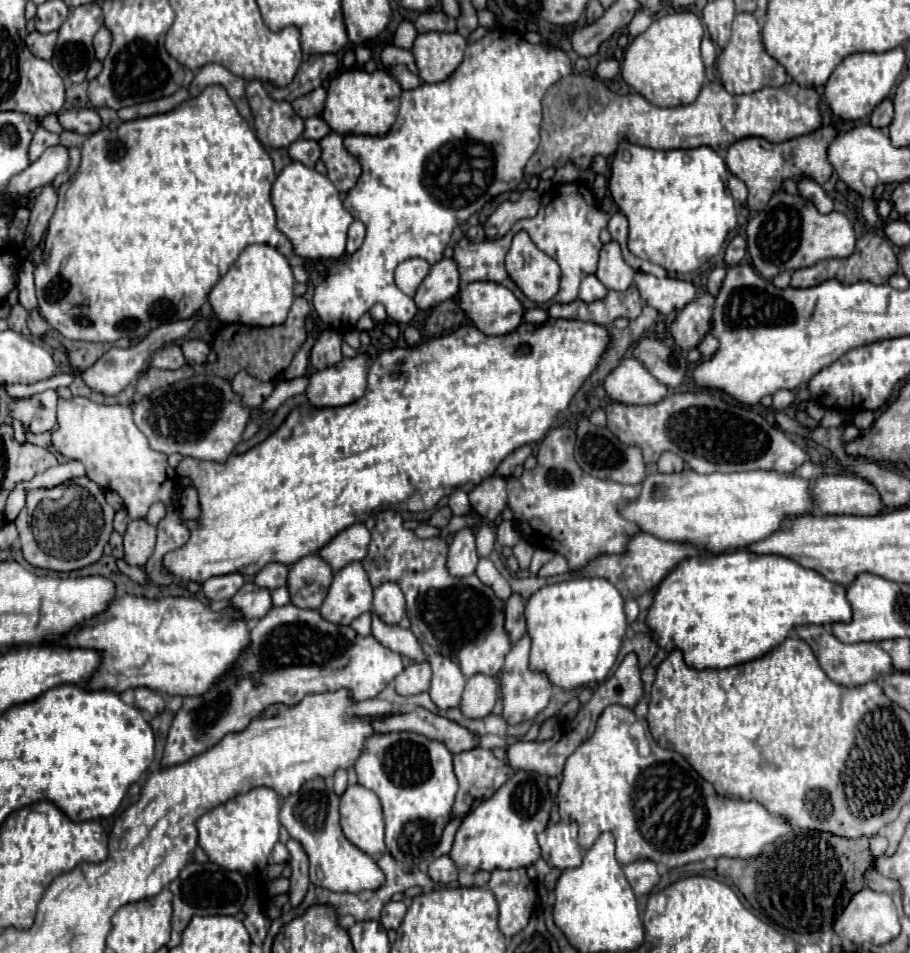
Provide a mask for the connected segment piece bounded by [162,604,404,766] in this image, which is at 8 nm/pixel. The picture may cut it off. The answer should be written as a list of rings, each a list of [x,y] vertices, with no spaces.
[[[294,604],[272,608],[250,628],[250,644],[240,652],[236,662],[216,680],[216,684],[202,696],[186,696],[182,700],[182,706],[176,712],[168,732],[162,766],[182,764],[210,750],[226,734],[246,730],[250,720],[262,716],[262,712],[266,712],[266,708],[274,704],[294,706],[300,704],[300,700],[308,694],[338,692],[342,688],[350,688],[356,702],[376,698],[402,670],[402,656],[382,646],[374,636],[358,636],[350,626],[332,624],[324,620],[316,610],[302,610]]]

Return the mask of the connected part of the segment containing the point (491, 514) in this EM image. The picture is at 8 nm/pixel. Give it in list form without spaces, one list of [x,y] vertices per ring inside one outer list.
[[[490,476],[482,480],[482,484],[478,484],[474,490],[470,490],[468,498],[472,512],[476,512],[486,522],[494,522],[506,508],[506,482],[504,478]]]

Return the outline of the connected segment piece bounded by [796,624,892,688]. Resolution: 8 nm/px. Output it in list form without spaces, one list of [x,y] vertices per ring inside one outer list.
[[[810,624],[810,626],[798,626],[796,632],[798,632],[798,638],[802,638],[802,640],[806,640],[810,644],[810,648],[814,650],[814,654],[816,654],[816,658],[820,662],[820,668],[836,684],[852,688],[852,686],[860,686],[860,684],[866,684],[866,682],[874,680],[882,672],[890,672],[892,670],[890,656],[876,642],[844,644],[844,642],[840,642],[830,632],[828,626],[814,626],[814,624]]]

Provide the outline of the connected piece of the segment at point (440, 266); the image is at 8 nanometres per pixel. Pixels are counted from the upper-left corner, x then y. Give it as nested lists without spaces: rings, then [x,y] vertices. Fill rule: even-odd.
[[[442,258],[438,264],[430,268],[430,274],[418,286],[414,294],[414,302],[420,310],[428,310],[448,298],[454,298],[458,290],[460,290],[458,268],[454,260]]]

